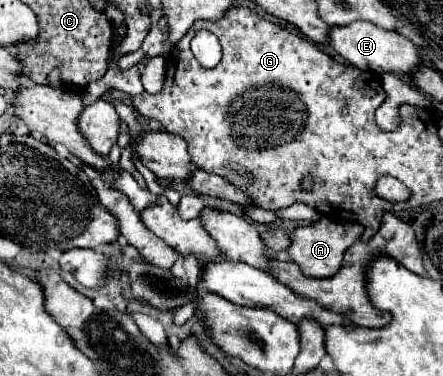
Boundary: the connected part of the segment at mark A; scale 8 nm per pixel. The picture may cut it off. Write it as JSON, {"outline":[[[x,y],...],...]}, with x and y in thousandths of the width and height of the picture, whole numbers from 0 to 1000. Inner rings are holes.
{"outline":[[[727,580],[713,596],[668,606],[668,617],[655,628],[655,686],[677,707],[682,729],[704,734],[704,739],[745,739],[767,718],[777,665],[799,649],[817,628],[817,601],[808,590],[758,590],[745,580]]]}

